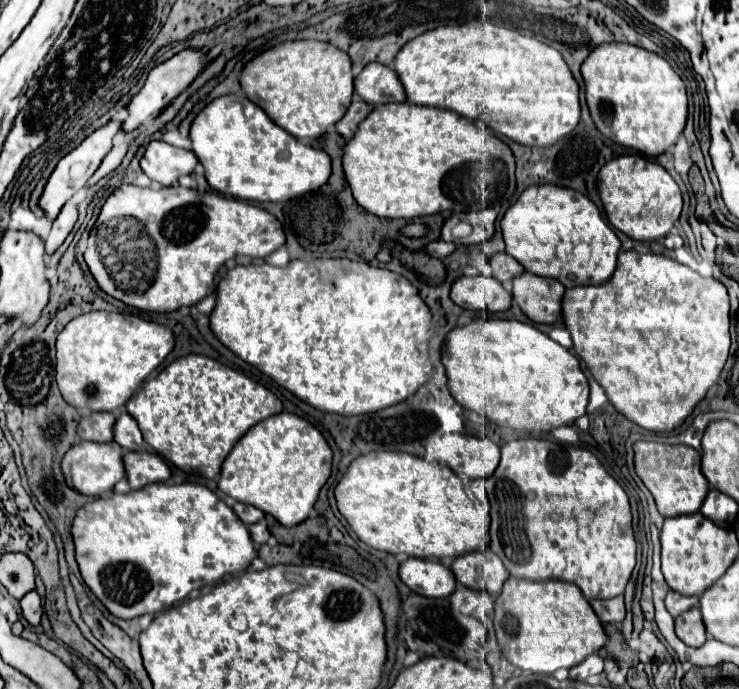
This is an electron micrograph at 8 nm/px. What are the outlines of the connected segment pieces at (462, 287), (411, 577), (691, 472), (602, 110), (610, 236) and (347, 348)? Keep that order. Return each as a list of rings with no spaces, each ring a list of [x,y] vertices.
[[[458,278],[452,284],[450,298],[466,308],[466,310],[490,310],[490,312],[504,312],[512,304],[512,294],[496,282],[496,278]]]
[[[404,552],[392,554],[400,561],[400,578],[416,594],[428,598],[448,598],[456,588],[452,570],[434,560],[422,560]]]
[[[636,442],[634,444],[636,474],[642,478],[646,488],[652,492],[658,512],[668,516],[698,512],[710,486],[700,468],[700,452],[690,446],[670,446],[658,442]]]
[[[610,42],[594,48],[580,70],[592,120],[606,138],[646,156],[660,156],[678,142],[688,120],[688,96],[682,78],[662,56]]]
[[[538,183],[526,188],[502,218],[500,228],[506,242],[506,252],[510,256],[514,256],[528,272],[556,278],[562,284],[604,284],[614,274],[616,258],[621,250],[621,241],[602,218],[598,206],[578,190],[562,185]]]
[[[320,258],[320,260],[312,260],[312,262],[292,260],[286,268],[278,268],[278,266],[266,264],[266,262],[264,264],[236,266],[236,268],[228,270],[226,278],[220,280],[216,306],[210,314],[210,326],[212,326],[214,334],[236,356],[240,356],[244,362],[256,366],[260,372],[270,376],[274,382],[278,382],[280,386],[284,386],[294,396],[308,402],[310,406],[314,406],[322,412],[332,412],[332,414],[342,414],[342,416],[368,414],[368,412],[378,412],[382,408],[394,406],[394,404],[406,400],[410,394],[414,394],[424,382],[428,382],[428,378],[430,378],[428,374],[432,372],[428,346],[434,332],[436,332],[436,324],[433,320],[430,308],[420,298],[418,290],[408,282],[408,278],[383,267],[370,266],[366,262],[352,262],[346,258],[328,258],[328,260]]]

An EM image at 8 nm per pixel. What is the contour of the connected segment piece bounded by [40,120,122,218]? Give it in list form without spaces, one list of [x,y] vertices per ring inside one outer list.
[[[108,122],[106,126],[102,126],[102,128],[98,128],[98,130],[94,130],[78,148],[74,148],[70,154],[66,154],[60,162],[58,162],[58,166],[56,166],[56,170],[52,172],[52,176],[50,176],[50,180],[48,180],[48,184],[46,184],[46,188],[44,188],[44,194],[42,194],[42,198],[40,198],[40,208],[46,212],[46,216],[50,216],[50,218],[56,218],[58,216],[58,212],[60,212],[60,208],[80,190],[80,188],[84,188],[86,186],[86,182],[88,182],[88,178],[98,170],[98,166],[100,166],[100,162],[102,162],[102,158],[108,154],[108,150],[112,148],[112,140],[114,140],[114,136],[116,134],[120,134],[122,132],[122,124],[120,122]]]

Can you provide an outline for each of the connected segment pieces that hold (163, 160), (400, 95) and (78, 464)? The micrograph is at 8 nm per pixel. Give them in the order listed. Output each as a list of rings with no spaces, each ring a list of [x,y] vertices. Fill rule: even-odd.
[[[154,140],[148,144],[140,166],[154,182],[162,186],[172,186],[178,182],[180,176],[194,172],[194,168],[198,166],[198,158],[190,150]]]
[[[380,62],[368,64],[362,74],[356,76],[354,86],[356,94],[374,106],[388,102],[406,102],[406,92],[398,74]]]
[[[80,442],[80,444],[72,446],[68,450],[68,454],[64,454],[62,472],[64,472],[68,486],[78,490],[80,494],[102,496],[106,492],[112,492],[114,484],[126,476],[124,460],[122,460],[122,446],[118,446],[116,442],[108,442],[108,444]]]

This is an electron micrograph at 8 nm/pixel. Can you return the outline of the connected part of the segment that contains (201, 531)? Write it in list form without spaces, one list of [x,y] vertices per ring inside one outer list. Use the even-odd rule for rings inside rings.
[[[150,484],[142,490],[132,490],[128,494],[114,494],[110,498],[98,498],[94,502],[88,502],[82,506],[74,518],[72,524],[72,538],[76,544],[76,562],[80,566],[80,574],[86,582],[86,586],[94,592],[94,596],[118,618],[138,618],[142,614],[156,614],[162,608],[170,608],[174,602],[184,600],[192,590],[198,590],[202,586],[219,582],[225,575],[235,575],[243,572],[250,566],[250,562],[258,556],[254,550],[254,544],[248,534],[248,526],[234,514],[232,508],[228,508],[210,488],[200,484]]]

